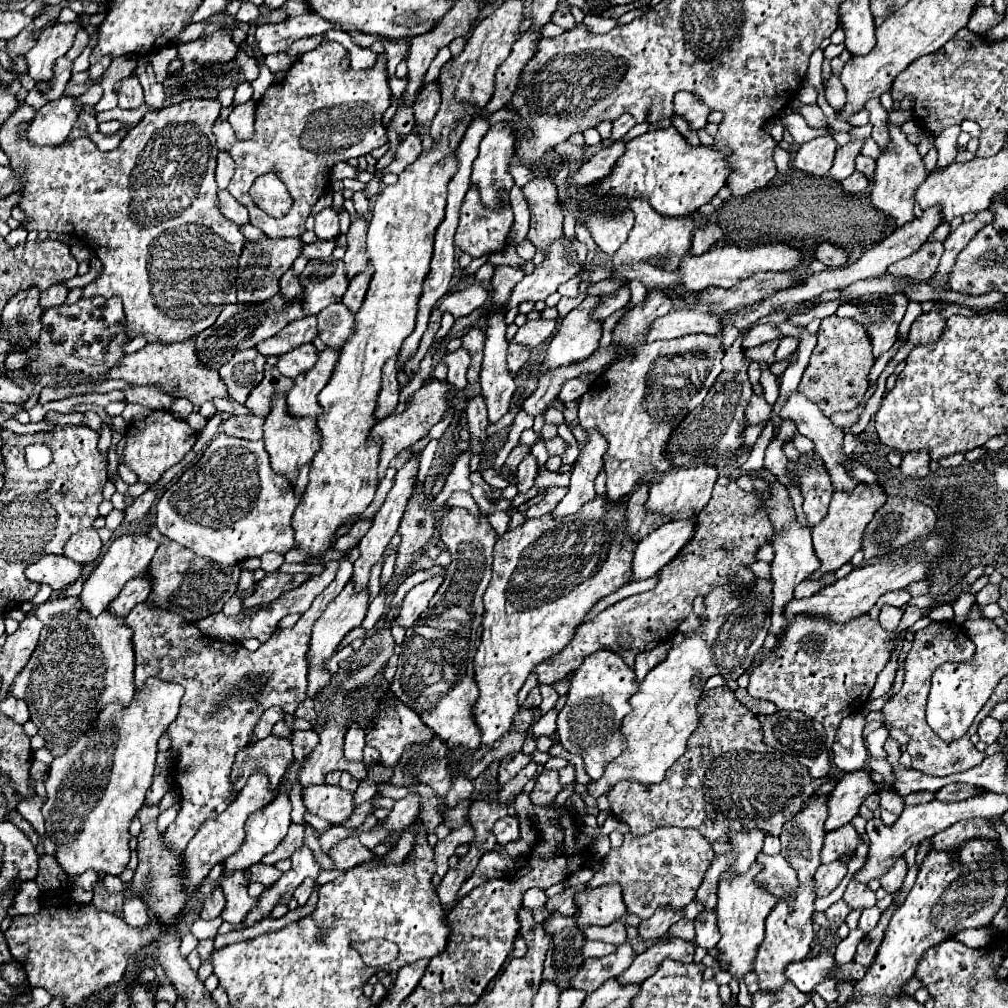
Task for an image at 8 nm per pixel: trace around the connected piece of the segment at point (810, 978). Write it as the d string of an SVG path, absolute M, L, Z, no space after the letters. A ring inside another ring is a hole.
M819 955L813 959L797 961L785 969L787 979L803 993L811 993L819 981L825 979L829 969L835 965L833 955Z

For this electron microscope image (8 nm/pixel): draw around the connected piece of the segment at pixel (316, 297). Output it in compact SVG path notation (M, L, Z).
M333 255L325 257L321 263L317 263L317 259L311 259L311 263L301 273L305 313L317 315L327 305L339 303L347 289L347 283L349 281L341 259L335 259Z

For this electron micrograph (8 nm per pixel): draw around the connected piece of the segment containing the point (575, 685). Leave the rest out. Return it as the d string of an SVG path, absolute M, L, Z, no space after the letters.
M613 651L591 653L585 657L571 679L567 703L557 717L557 733L561 737L561 745L569 753L583 757L585 771L591 779L601 779L605 765L609 765L609 761L617 759L617 755L625 751L621 723L631 709L629 697L633 697L633 693L637 693L635 673Z

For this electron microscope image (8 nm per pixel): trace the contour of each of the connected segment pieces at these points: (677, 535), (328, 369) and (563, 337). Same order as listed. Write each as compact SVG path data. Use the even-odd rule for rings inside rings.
M689 517L685 521L671 521L651 535L647 535L635 551L633 559L633 581L653 577L663 565L673 561L677 553L693 539L697 519Z
M327 347L325 351L319 351L319 359L313 369L293 379L293 389L287 393L289 413L293 417L317 417L321 413L317 395L327 385L333 373L333 367L337 363L337 357L339 357L339 351Z
M585 295L585 299L561 321L555 339L547 349L547 361L541 367L541 373L583 361L599 347L603 323L591 319L591 311L597 303L601 303L599 295Z

